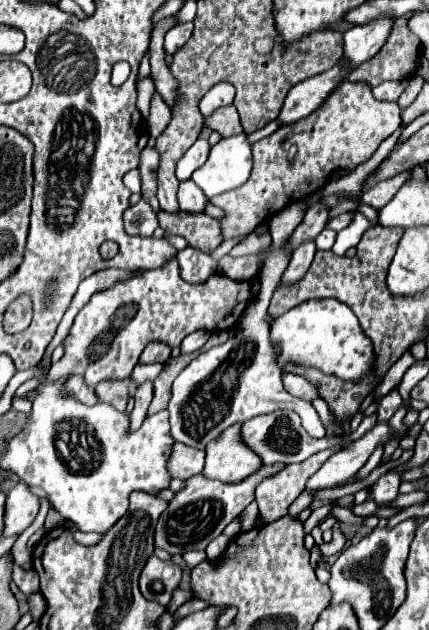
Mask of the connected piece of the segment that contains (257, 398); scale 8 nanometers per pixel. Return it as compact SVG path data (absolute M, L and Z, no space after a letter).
M300 202L290 204L288 208L280 210L272 216L272 256L264 264L262 288L260 294L248 304L244 316L240 318L238 326L242 328L240 334L232 336L228 342L210 348L208 352L198 354L174 380L172 384L172 398L168 402L170 412L170 428L172 438L180 440L188 446L204 450L210 440L220 436L224 428L246 422L260 414L270 414L274 410L291 409L299 414L302 427L313 438L324 438L324 426L312 403L291 396L282 388L282 372L276 366L276 352L270 344L270 322L266 320L268 304L272 292L276 290L282 272L288 266L288 254L282 250L288 236L300 224L304 216L304 206Z

